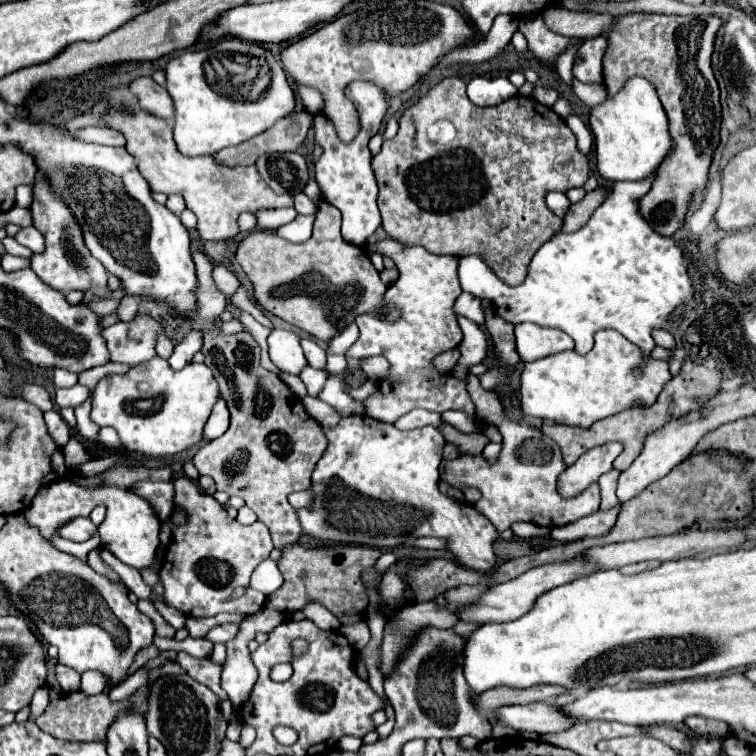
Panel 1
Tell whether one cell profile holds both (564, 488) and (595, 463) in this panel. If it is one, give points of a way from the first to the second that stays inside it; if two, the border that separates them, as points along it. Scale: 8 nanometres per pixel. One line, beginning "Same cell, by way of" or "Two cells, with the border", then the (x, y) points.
Same cell, by way of (569, 478)

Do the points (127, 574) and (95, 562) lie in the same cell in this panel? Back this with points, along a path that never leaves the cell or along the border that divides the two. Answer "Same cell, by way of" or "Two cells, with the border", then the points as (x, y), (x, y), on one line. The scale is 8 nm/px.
Two cells, with the border (100, 548), (103, 562), (117, 573), (120, 583)

